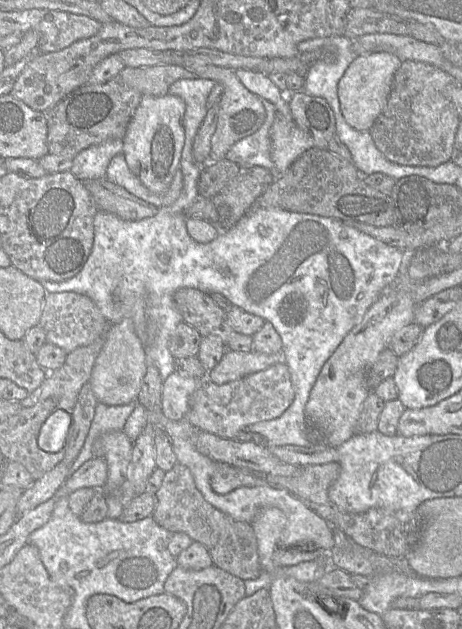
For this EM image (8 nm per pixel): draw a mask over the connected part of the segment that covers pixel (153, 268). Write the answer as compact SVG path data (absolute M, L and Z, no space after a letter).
M251 207L251 209L248 210L248 212L245 214L245 216L233 228L231 228L228 231L222 231L214 240L212 240L209 243L198 243L190 237L190 235L187 232L187 228L186 228L186 219L187 218L185 218L183 215L178 215L178 213L167 212L165 209L159 209L158 213L151 216L151 217L148 217L148 218L145 218L145 219L142 219L142 220L139 220L139 221L126 221L126 220L123 220L123 219L117 217L114 214L99 210L96 213L96 215L94 216L94 219L93 219L93 227L94 227L93 247L92 247L91 253L90 253L87 261L85 262L83 268L75 276L73 276L72 278L67 279L65 281L48 281L48 280L37 280L37 281L42 284L42 286L44 287L44 289L46 290L47 293L74 292L74 293L78 293L78 294L89 297L93 301L93 303L98 307L101 314L107 319L107 321L110 324L120 323L124 318L132 319L133 324L134 324L134 328L135 328L135 332L139 336L139 338L142 340L142 342L144 343L145 353L146 353L147 318L150 317L151 321L154 321L157 325L157 335L156 335L156 339L155 339L155 344L156 344L156 349L157 349L156 365L158 367L160 377L163 380L163 382L167 379L167 377L171 373L173 373L175 371L175 361L176 361L176 359L171 355L171 353L168 349L168 341L169 341L169 338L170 338L171 334L173 333L173 331L178 326L178 324L183 322L183 317L182 317L181 313L179 312L178 308L176 307L174 299L173 299L174 293L178 289L181 289L181 288L194 288L194 289L198 289L198 290L200 290L204 293L207 293L209 295L212 294L212 293L220 293L220 294L224 295L233 305L242 308L244 311L246 311L248 313L251 313L251 314L262 317L265 321L270 322L274 326L274 328L279 333L279 335L282 339L282 354L283 354L283 357L284 357L284 362L286 363L286 365L288 366L288 369L289 369L290 378L291 378L291 382L292 382L292 386L293 386L294 394L295 394L293 402L291 403L291 405L285 410L285 412L280 417L278 417L276 419L268 420L268 421L257 422L257 423L254 423L253 425L248 425L250 427L250 430L253 433L259 433L259 434L263 435L264 437L266 437L268 442L269 442L269 446L297 445L297 446L303 446L303 447L311 447L311 446L314 446L314 445L327 444L326 443L326 437L325 437L324 433L319 428L317 428L313 423L309 422L307 420L306 416L305 416L305 406L306 406L306 403L309 399L310 392L311 392L311 390L312 390L312 388L313 388L313 386L314 386L314 384L317 380L317 377L318 377L323 365L325 364L325 362L331 357L331 355L334 353L334 351L337 349L337 347L340 345L340 343L343 341L343 339L346 337L346 335L352 330L352 328L354 326L356 326L358 323L361 322L361 320L362 320L363 316L365 315L365 313L367 312L367 310L376 301L376 299L380 296L380 294L383 292L384 288L386 288L386 286L388 286L388 285L393 284L395 278L398 276L399 273L401 273L403 250L401 250L397 247L394 247L394 246L387 245L386 243L384 243L380 240L377 240L377 239L373 238L372 236L368 235L368 234L365 234L365 233L359 231L358 229L354 228L353 226L350 226L350 225L348 225L348 224L346 224L346 223L344 223L344 222L342 222L338 219L327 218L327 217L322 217L322 216L313 215L313 214L290 212L290 211L286 211L286 210L275 208L275 207L269 207L269 208L259 208L259 207L253 207L252 208Z

